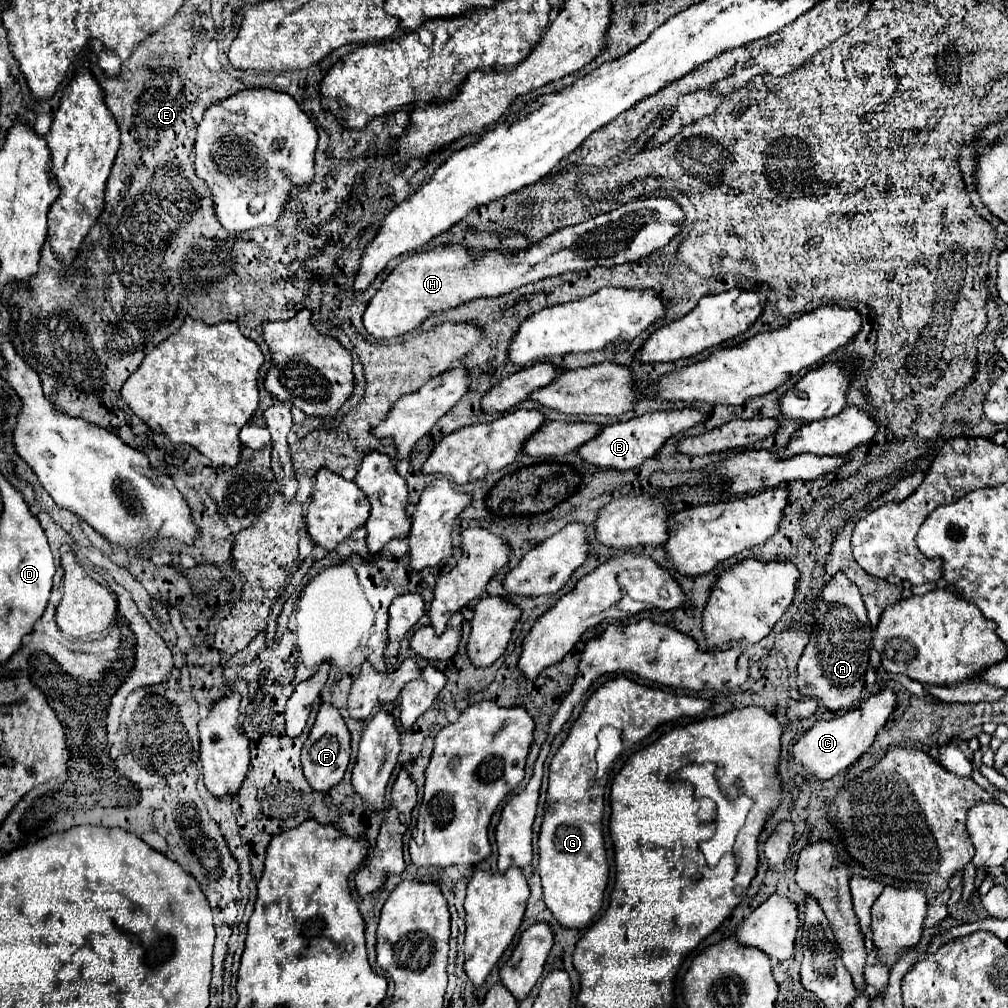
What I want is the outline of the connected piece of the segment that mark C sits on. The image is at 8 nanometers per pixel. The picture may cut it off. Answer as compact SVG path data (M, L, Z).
M883 687L879 693L869 695L857 709L851 709L843 715L837 715L829 721L817 721L795 745L793 745L793 755L795 761L805 765L813 775L819 779L831 779L839 771L847 769L853 765L875 741L879 729L887 723L889 715L897 707L897 697L889 687Z

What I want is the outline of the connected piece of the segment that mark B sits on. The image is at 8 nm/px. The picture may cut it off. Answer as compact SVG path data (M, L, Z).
M679 409L679 411L657 411L657 413L649 413L649 415L641 415L635 419L629 419L625 423L615 423L615 425L607 425L603 427L601 435L591 439L589 443L585 443L583 447L577 449L577 453L593 467L597 469L619 469L619 471L627 471L627 469L635 469L637 465L641 465L645 459L655 457L661 447L665 445L665 441L681 431L691 429L697 423L705 421L705 413L697 411L697 409Z

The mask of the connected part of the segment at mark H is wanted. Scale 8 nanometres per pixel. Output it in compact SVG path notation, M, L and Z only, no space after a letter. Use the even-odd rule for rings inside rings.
M651 197L621 205L619 209L597 215L585 223L563 227L517 255L487 251L479 259L473 259L463 245L441 245L433 251L403 259L385 277L381 289L369 301L363 323L375 339L391 339L417 329L433 313L441 313L477 297L505 295L521 285L567 271L583 271L597 265L615 267L637 261L669 245L669 241L681 233L683 223L683 209L673 197Z

